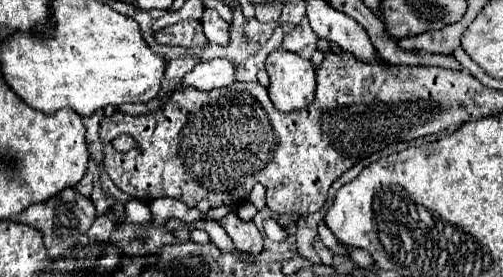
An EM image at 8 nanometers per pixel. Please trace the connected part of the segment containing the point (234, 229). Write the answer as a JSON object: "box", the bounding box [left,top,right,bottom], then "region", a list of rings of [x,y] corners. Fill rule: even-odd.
{"box":[219,211,263,253],"region":[[[231,211],[219,223],[225,227],[225,231],[229,233],[229,237],[233,239],[237,249],[243,249],[247,253],[261,251],[263,239],[261,239],[261,233],[253,221],[243,221],[243,219],[239,219],[239,215],[235,211]]]}

